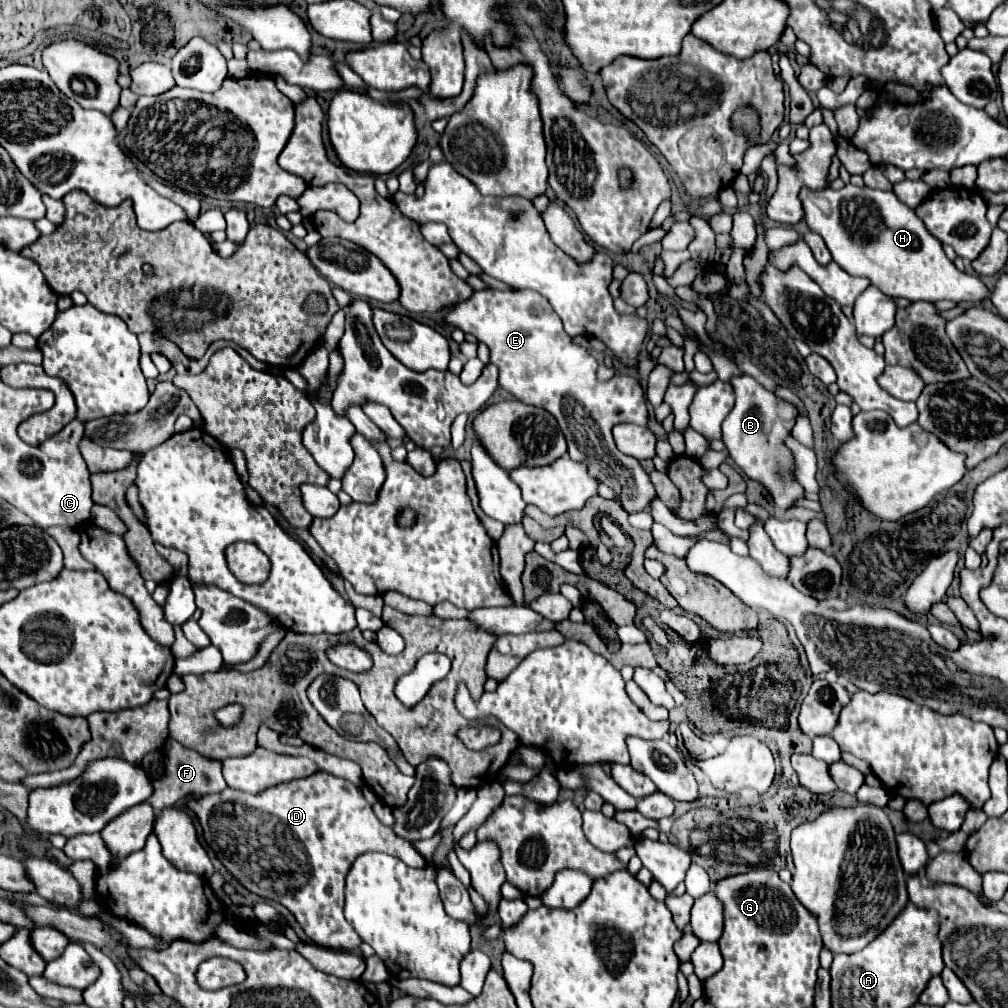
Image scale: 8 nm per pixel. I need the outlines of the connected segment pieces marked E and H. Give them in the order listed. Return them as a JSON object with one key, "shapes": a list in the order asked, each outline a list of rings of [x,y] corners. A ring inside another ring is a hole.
{"shapes":[[[[494,288],[476,290],[466,302],[458,302],[450,306],[444,314],[444,322],[458,326],[462,332],[474,334],[480,342],[484,342],[490,348],[490,362],[500,368],[502,388],[506,388],[524,404],[532,404],[554,414],[554,418],[560,422],[560,428],[566,436],[570,458],[576,462],[584,462],[594,478],[614,488],[626,512],[632,514],[632,512],[642,512],[650,508],[650,502],[652,498],[656,498],[656,492],[648,474],[644,472],[638,460],[622,454],[616,448],[612,438],[612,426],[620,422],[632,422],[640,426],[646,426],[648,422],[646,394],[636,378],[614,376],[608,382],[598,382],[596,380],[598,362],[594,360],[594,356],[590,356],[586,348],[572,344],[570,336],[562,328],[562,320],[558,318],[558,314],[554,314],[546,298],[542,298],[540,294],[534,294],[534,290],[494,290]]],[[[846,184],[842,190],[800,190],[806,222],[812,232],[820,234],[834,258],[848,274],[864,276],[884,294],[908,298],[912,302],[952,300],[980,302],[990,292],[972,272],[958,272],[946,258],[942,244],[922,226],[916,212],[900,202],[894,192],[858,188]]]]}

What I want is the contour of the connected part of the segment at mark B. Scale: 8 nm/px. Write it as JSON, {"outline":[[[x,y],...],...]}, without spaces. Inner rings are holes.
{"outline":[[[750,376],[732,378],[730,384],[736,392],[736,404],[722,424],[722,440],[726,442],[726,450],[750,480],[760,482],[768,490],[780,510],[788,510],[796,500],[804,498],[804,490],[802,484],[798,484],[798,480],[794,478],[794,458],[780,436],[790,434],[796,424],[798,412],[794,404],[768,392]],[[774,426],[778,426],[778,442],[774,442]]]}

